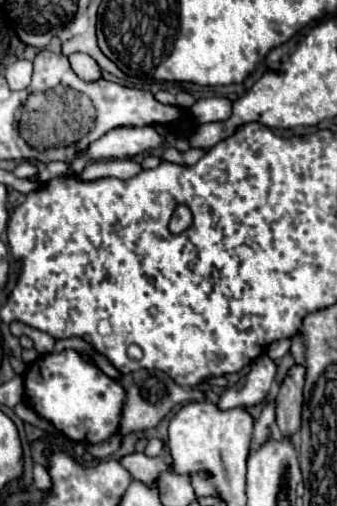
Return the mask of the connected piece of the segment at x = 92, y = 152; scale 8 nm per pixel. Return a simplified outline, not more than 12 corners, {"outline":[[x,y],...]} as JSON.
{"outline":[[149,125],[117,127],[77,153],[69,169],[89,161],[125,159],[163,145]]}

